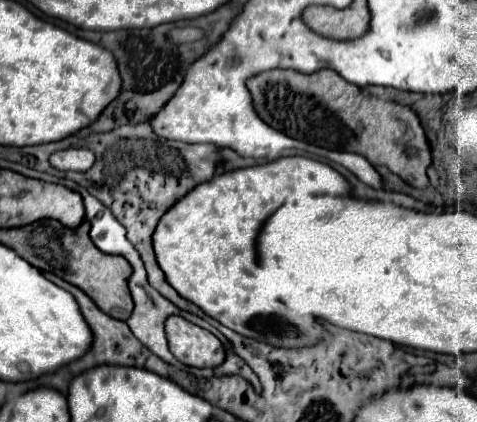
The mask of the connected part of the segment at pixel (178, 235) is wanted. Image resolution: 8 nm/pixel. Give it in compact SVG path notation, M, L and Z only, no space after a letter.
M279 157L271 163L257 165L257 167L243 167L235 169L223 175L215 175L209 183L201 183L201 187L193 187L185 199L179 199L173 203L169 211L161 217L161 223L157 223L157 231L153 231L153 251L157 265L165 273L165 279L169 279L169 285L187 301L201 307L209 317L217 319L225 327L253 339L267 339L273 347L307 347L321 339L321 325L315 321L315 317L305 317L297 321L289 321L293 329L283 327L281 311L273 313L267 307L261 305L255 293L251 293L251 271L257 267L255 263L255 237L265 223L267 217L275 213L275 209L281 207L281 199L285 199L289 193L313 193L313 195L349 195L351 185L345 181L343 175L339 175L329 165L307 159L307 157Z

